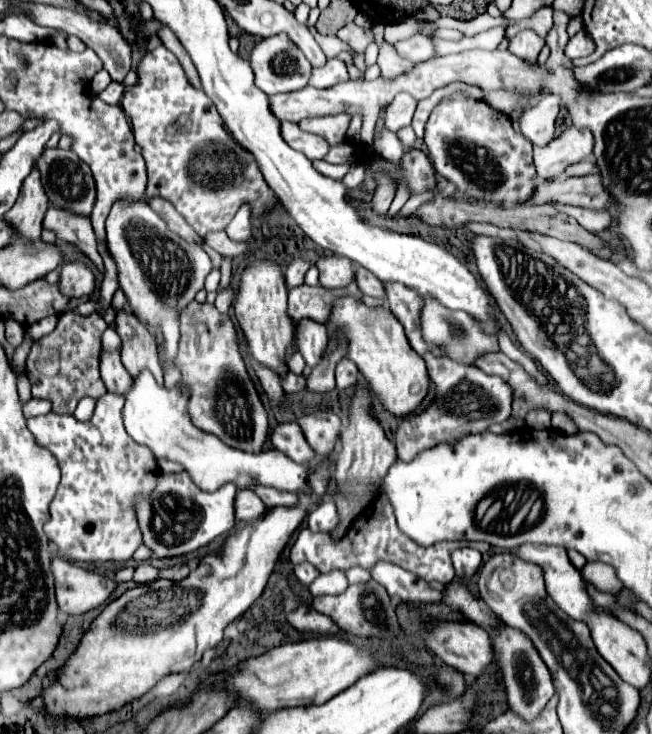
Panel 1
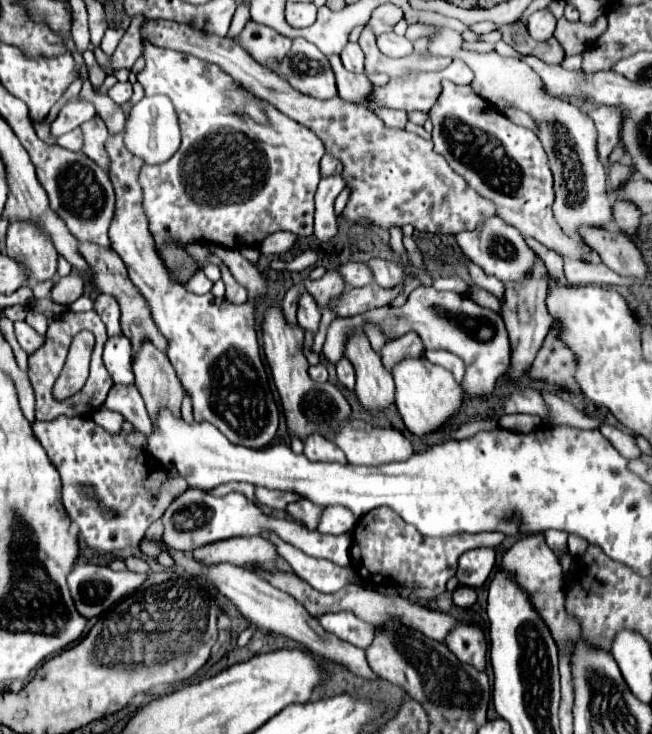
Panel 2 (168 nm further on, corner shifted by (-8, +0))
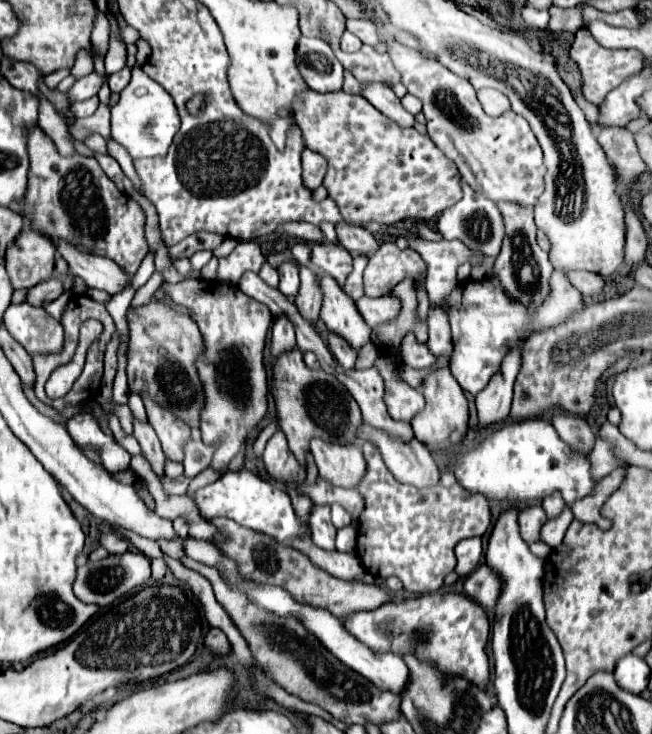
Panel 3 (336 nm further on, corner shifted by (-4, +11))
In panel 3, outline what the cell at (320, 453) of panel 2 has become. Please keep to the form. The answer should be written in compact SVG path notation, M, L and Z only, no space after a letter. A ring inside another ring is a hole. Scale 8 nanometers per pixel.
M314 438L310 452L322 478L344 488L356 488L366 472L362 450L354 444L338 444Z

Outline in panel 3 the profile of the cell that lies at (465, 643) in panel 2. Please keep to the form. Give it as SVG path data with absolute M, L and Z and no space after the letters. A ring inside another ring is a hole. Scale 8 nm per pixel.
M424 594L402 604L388 604L370 612L354 612L344 620L346 630L376 652L414 652L420 660L434 660L444 674L460 674L482 690L490 678L486 642L490 622L480 604L464 594Z

